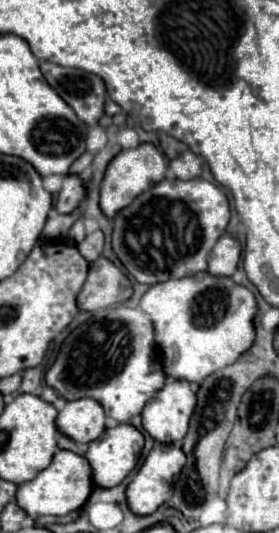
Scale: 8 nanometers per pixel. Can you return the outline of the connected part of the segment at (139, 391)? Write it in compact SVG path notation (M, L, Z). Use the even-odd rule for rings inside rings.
M114 306L96 310L90 320L66 336L44 380L64 400L94 398L102 404L106 416L120 424L128 422L142 412L142 406L166 382L162 362L154 348L152 320L140 308Z

